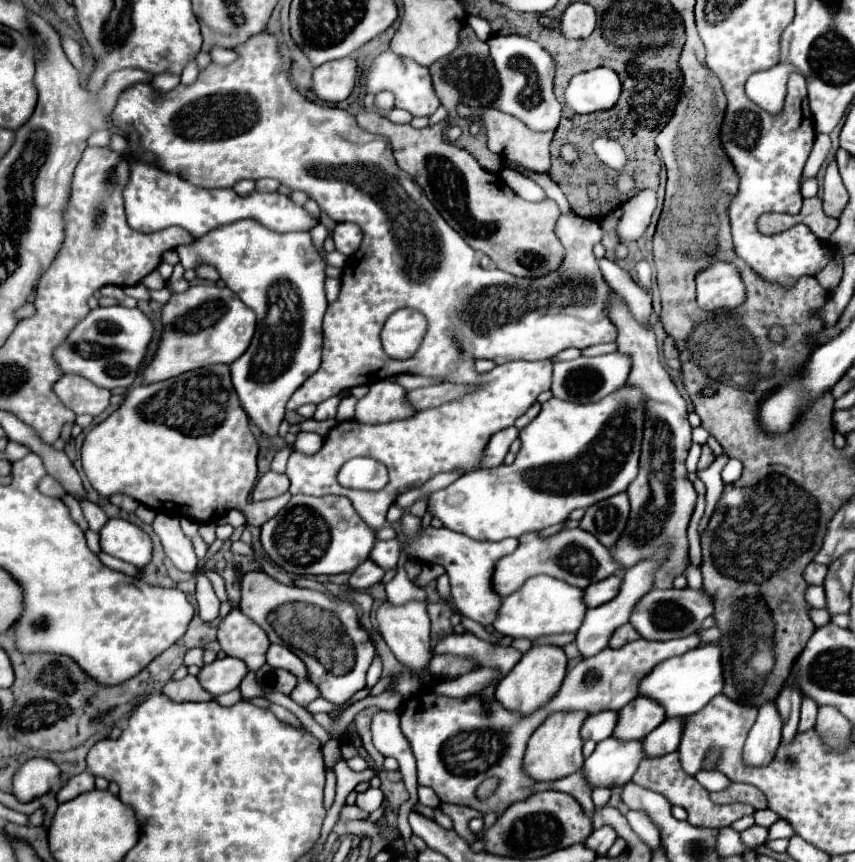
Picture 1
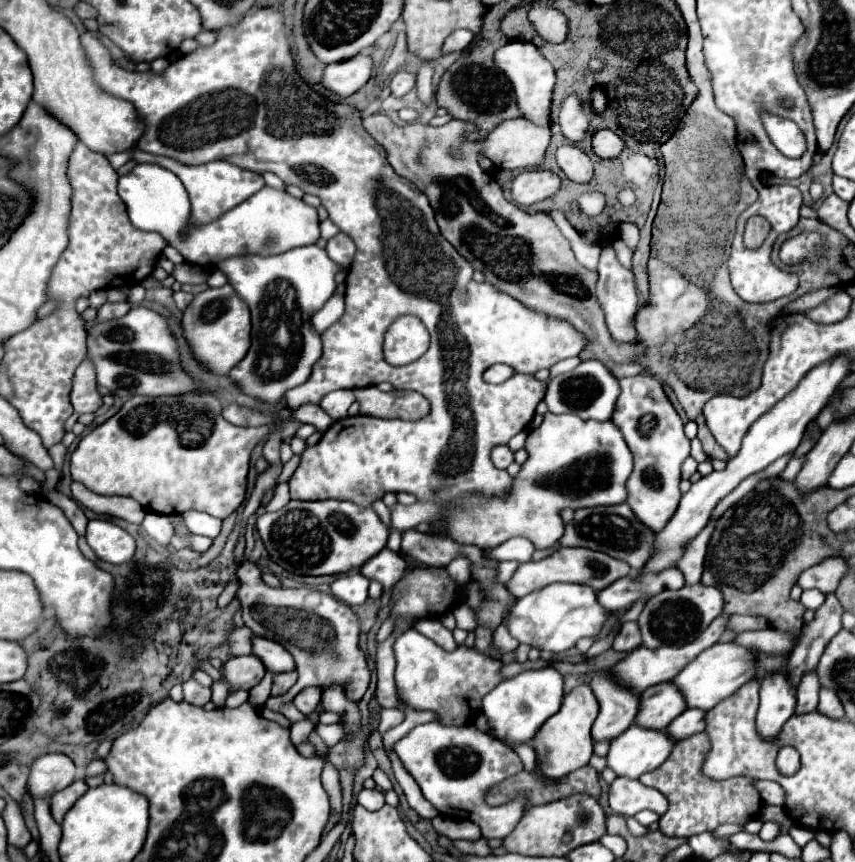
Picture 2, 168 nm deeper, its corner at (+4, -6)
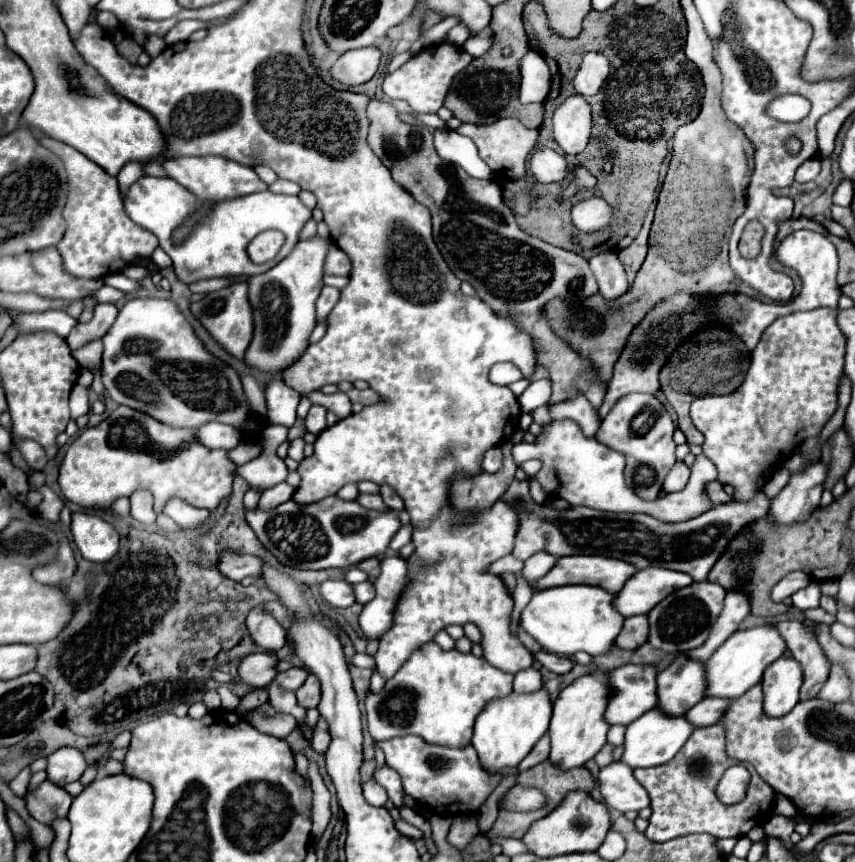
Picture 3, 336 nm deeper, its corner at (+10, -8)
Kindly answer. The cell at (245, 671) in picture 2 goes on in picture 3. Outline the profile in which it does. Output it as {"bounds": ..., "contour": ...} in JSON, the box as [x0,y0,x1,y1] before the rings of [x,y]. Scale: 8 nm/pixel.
{"bounds":[239,652,279,688],"contour":[[[269,652],[249,654],[239,664],[239,678],[241,678],[241,682],[251,684],[255,688],[265,688],[277,676],[277,662],[279,662],[279,658]]]}

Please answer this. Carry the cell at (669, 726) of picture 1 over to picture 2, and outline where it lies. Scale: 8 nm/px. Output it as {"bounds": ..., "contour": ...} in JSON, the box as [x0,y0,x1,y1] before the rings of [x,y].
{"bounds":[667,710,705,742],"contour":[[[685,710],[683,714],[679,714],[669,726],[667,726],[667,734],[671,734],[673,742],[679,742],[691,734],[699,734],[705,730],[705,712],[703,710]]]}

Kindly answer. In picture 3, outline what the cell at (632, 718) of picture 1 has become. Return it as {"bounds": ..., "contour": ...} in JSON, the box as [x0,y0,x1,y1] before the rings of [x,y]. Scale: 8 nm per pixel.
{"bounds":[659,654,705,716],"contour":[[[679,654],[665,672],[659,672],[659,708],[671,716],[685,714],[697,702],[703,700],[705,692],[705,662],[685,660]]]}

